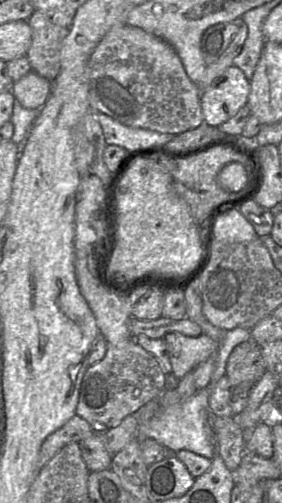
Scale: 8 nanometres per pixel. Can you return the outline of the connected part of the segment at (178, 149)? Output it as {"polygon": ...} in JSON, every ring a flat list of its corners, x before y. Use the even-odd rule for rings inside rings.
{"polygon":[[204,121,197,128,174,136,158,153,169,159,187,158,203,151,208,146,208,142,226,137,227,134,219,127,211,126]]}

